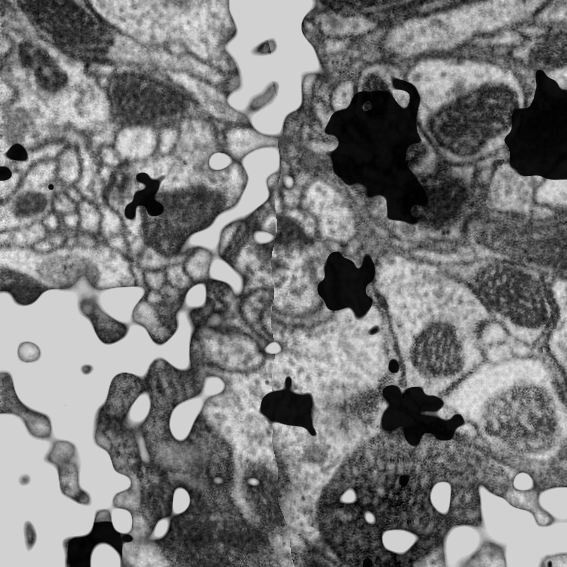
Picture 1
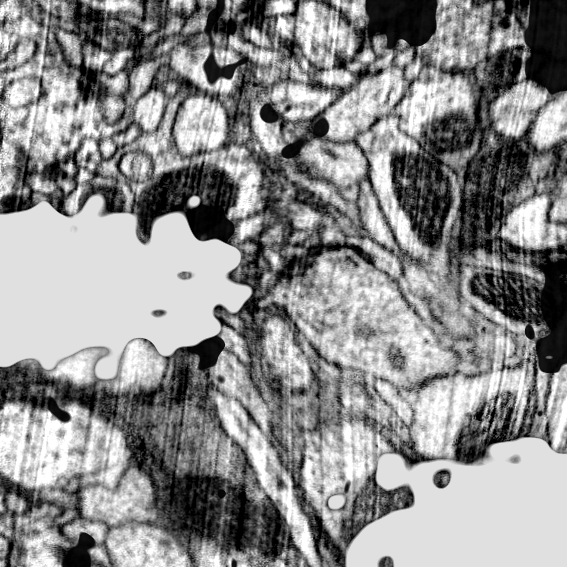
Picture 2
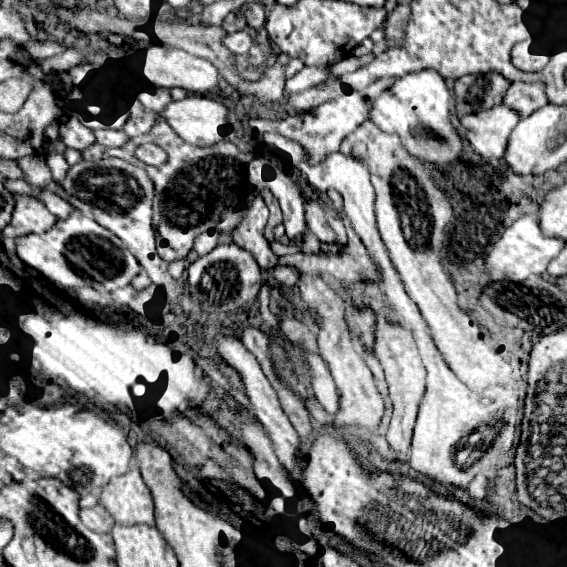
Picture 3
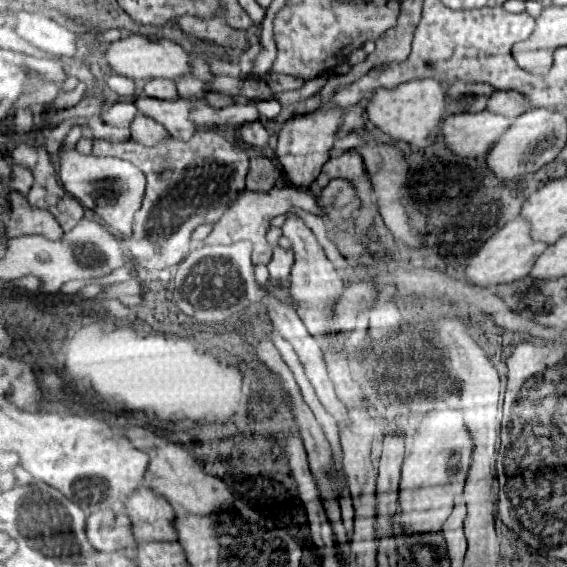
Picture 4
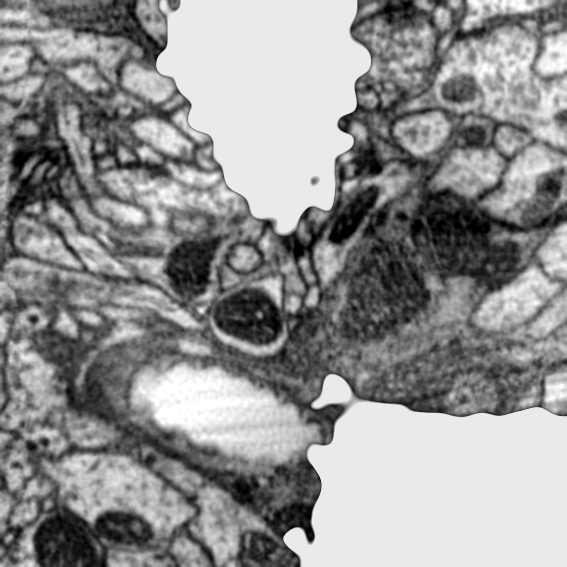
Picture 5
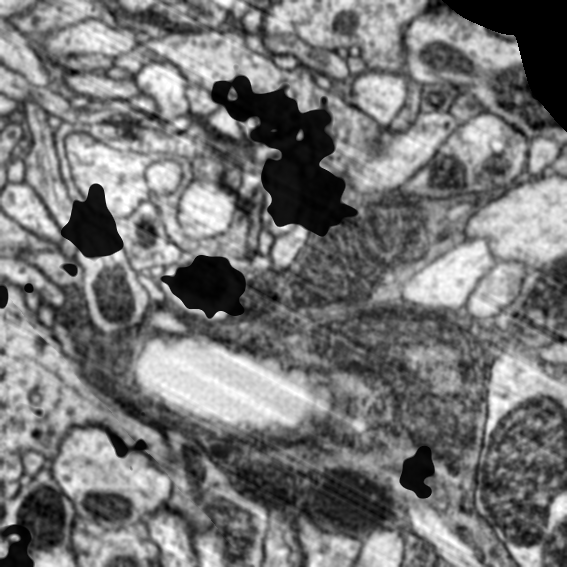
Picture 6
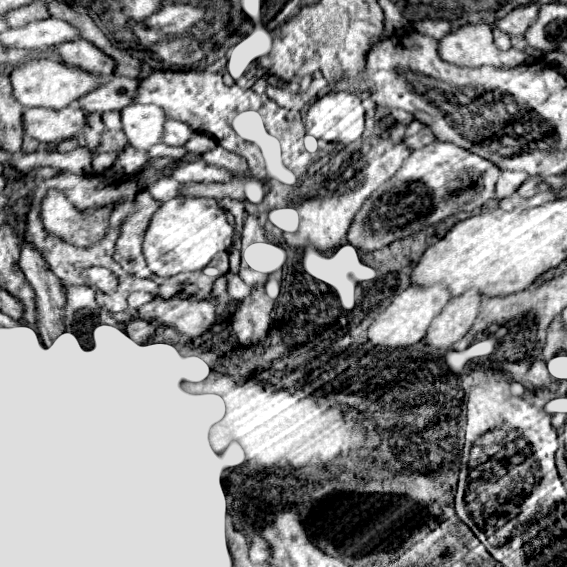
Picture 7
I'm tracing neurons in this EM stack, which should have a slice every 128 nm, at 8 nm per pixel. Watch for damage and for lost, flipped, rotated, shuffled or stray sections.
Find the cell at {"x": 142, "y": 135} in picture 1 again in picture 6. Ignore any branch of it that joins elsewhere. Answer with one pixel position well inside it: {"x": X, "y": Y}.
{"x": 165, "y": 83}

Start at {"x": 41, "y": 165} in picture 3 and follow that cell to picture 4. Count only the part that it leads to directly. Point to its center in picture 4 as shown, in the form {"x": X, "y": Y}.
{"x": 22, "y": 180}

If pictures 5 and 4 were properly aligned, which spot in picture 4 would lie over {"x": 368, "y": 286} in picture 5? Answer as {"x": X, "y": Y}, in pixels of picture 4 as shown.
{"x": 341, "y": 259}

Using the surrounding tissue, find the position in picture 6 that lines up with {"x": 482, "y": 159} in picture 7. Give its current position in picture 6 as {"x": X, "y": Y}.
{"x": 504, "y": 137}

